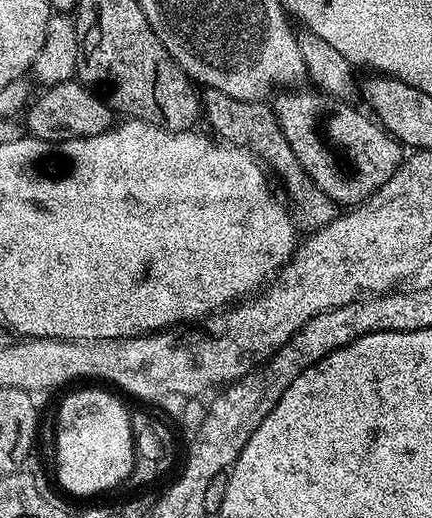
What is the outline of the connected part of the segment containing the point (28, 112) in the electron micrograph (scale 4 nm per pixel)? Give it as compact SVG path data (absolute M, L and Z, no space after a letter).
M78 80L48 87L42 93L43 95L37 100L35 98L25 110L26 133L32 138L40 138L46 142L64 142L85 136L97 136L116 125L116 115L106 101L90 86L85 86Z

